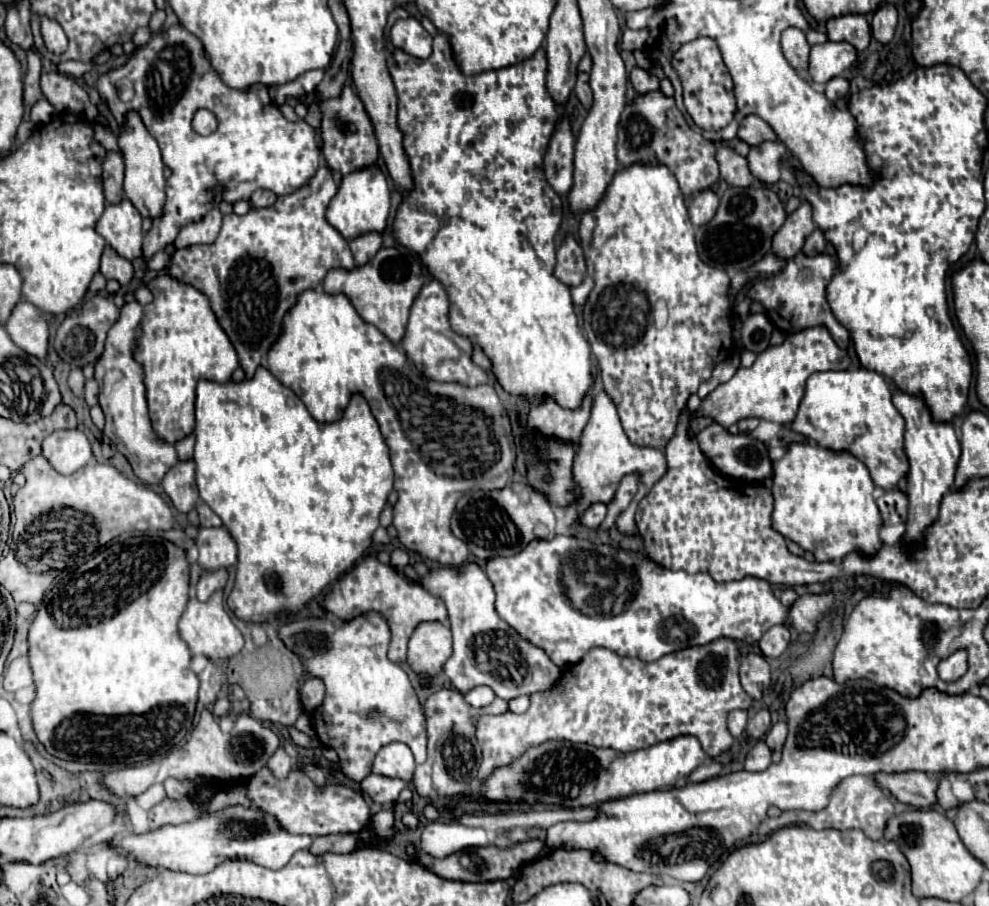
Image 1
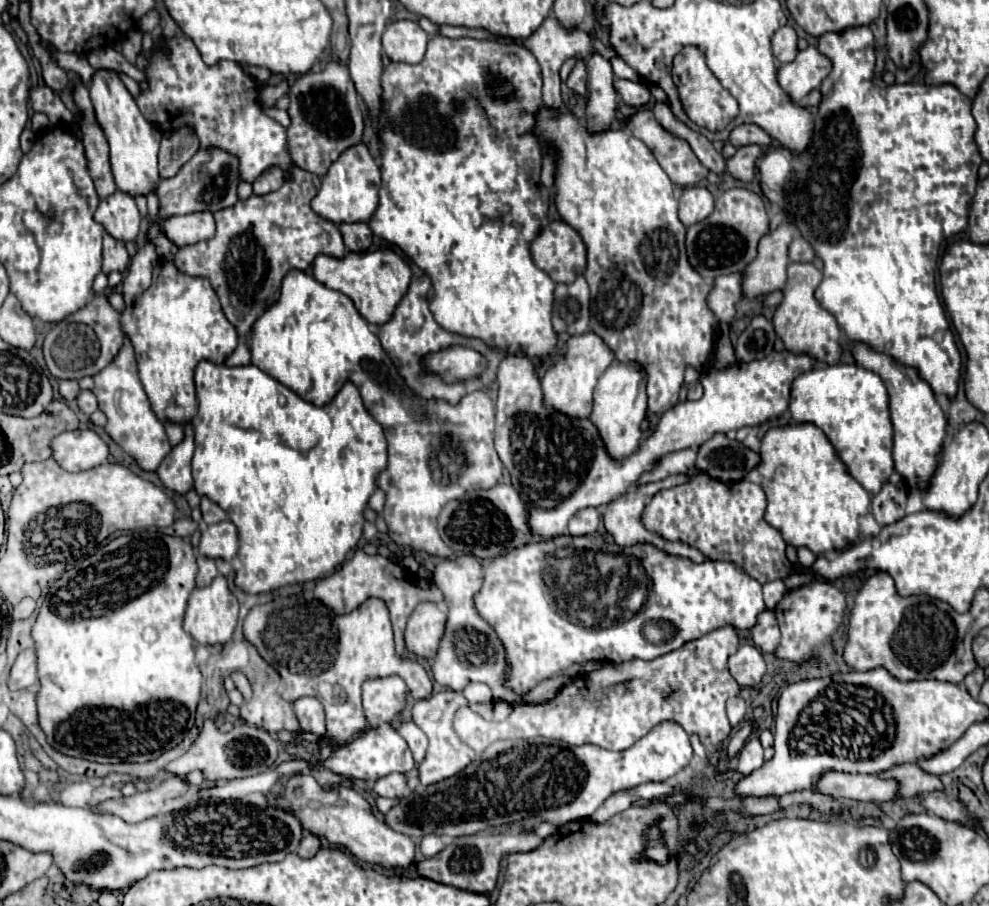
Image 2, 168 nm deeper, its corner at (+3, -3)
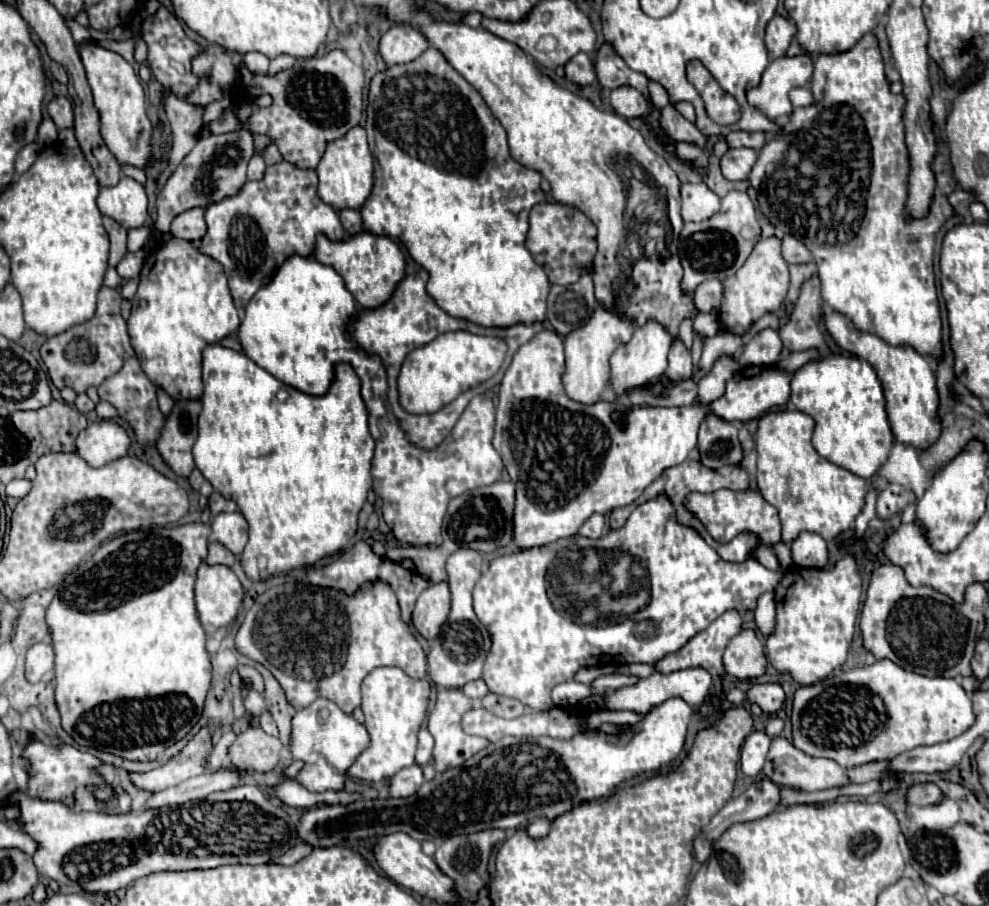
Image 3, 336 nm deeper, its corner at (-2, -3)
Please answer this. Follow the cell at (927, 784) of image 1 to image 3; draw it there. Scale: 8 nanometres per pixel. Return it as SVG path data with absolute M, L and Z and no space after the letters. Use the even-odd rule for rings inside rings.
M775 737L771 741L771 749L763 767L763 773L777 785L783 787L791 787L791 789L799 789L799 791L821 791L821 789L829 789L829 787L841 787L847 785L849 779L845 777L845 771L841 765L837 765L831 759L823 759L823 757L811 757L807 753L803 753L801 749L797 749L791 741L787 741L785 737Z

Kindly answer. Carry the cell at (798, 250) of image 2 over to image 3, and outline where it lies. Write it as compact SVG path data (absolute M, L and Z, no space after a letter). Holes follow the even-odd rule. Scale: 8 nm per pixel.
M785 235L781 241L783 241L783 245L781 245L783 259L787 263L809 263L813 259L809 249L801 241L797 241L793 235Z

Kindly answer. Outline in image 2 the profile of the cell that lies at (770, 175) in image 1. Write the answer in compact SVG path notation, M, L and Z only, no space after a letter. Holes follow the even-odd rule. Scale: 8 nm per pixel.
M746 145L736 151L734 157L728 159L728 173L740 181L750 183L756 177L756 161L764 155L760 145Z

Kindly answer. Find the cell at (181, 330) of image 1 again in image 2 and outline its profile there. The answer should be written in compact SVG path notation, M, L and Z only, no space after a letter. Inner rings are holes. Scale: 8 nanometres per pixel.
M172 261L156 267L152 285L136 299L136 303L122 313L122 329L128 333L134 349L140 379L144 383L146 395L150 399L152 411L162 423L180 423L186 425L196 417L196 393L194 393L194 369L200 361L224 363L226 357L236 349L238 335L236 329L228 323L220 309L220 301L210 287L208 279L186 277L182 275Z

